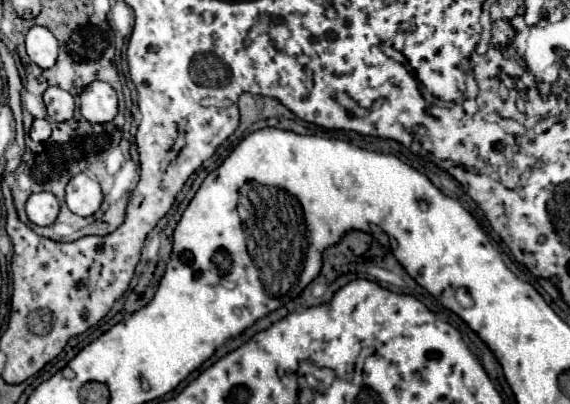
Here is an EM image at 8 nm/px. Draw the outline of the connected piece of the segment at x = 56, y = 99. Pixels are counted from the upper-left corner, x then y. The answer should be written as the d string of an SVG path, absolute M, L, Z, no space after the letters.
M49 87L43 99L47 105L47 113L53 121L69 121L73 117L73 111L75 111L73 95L63 91L61 87Z

